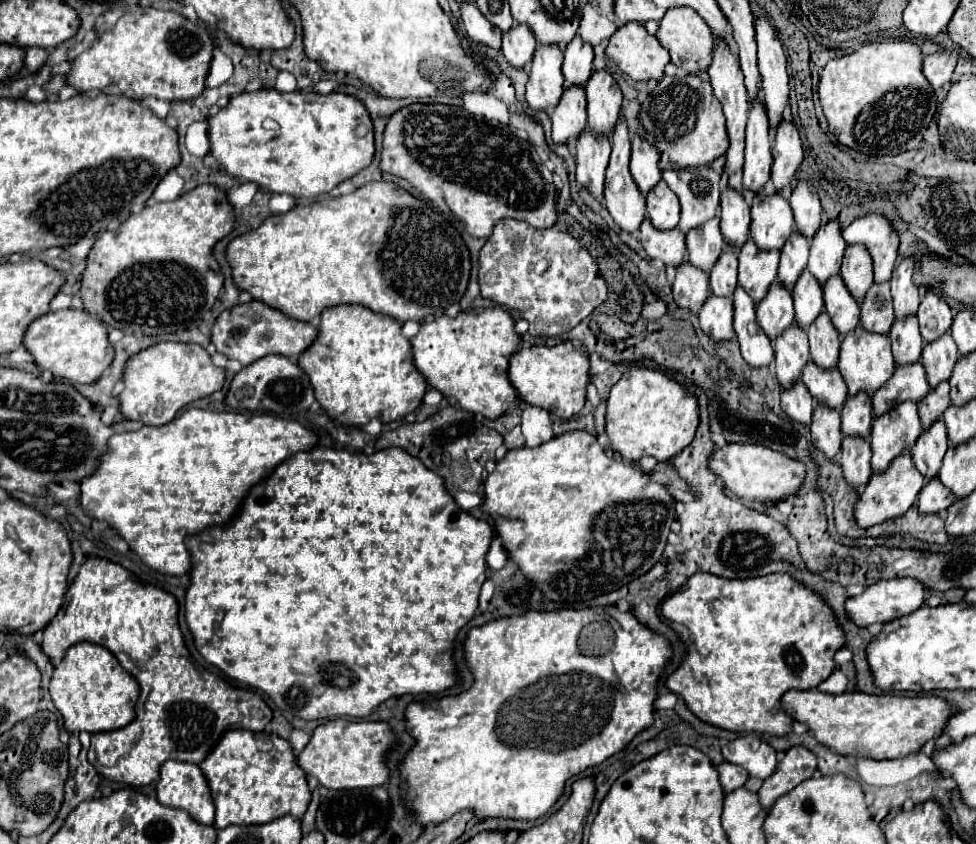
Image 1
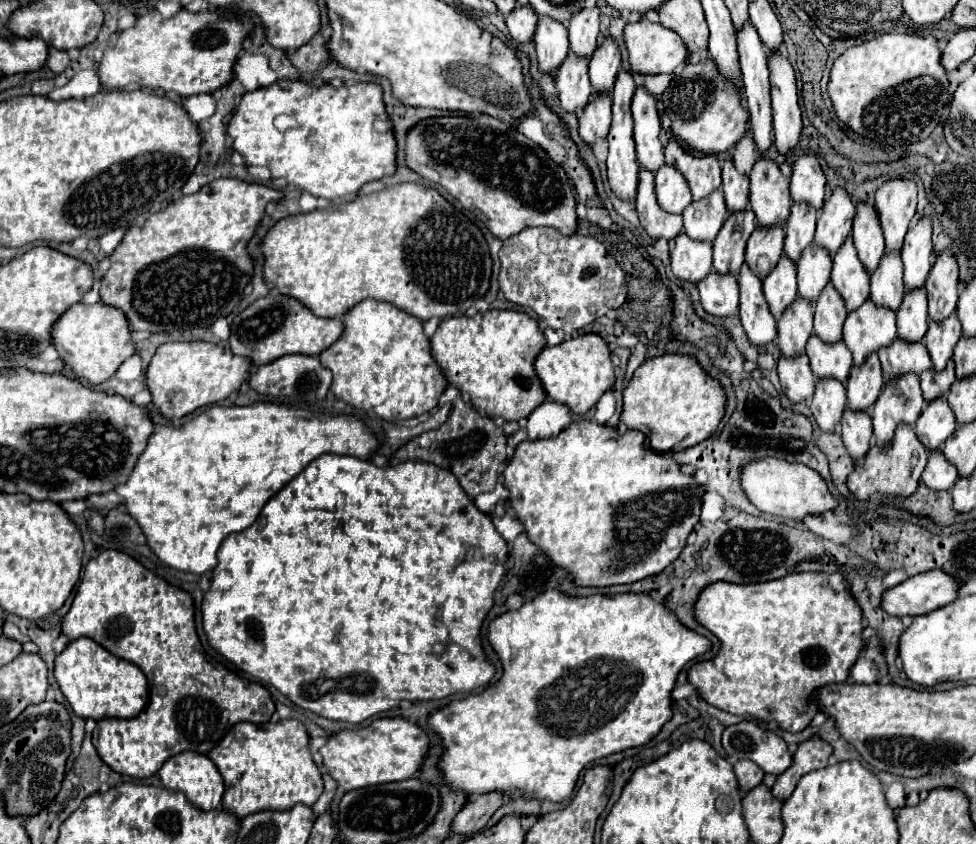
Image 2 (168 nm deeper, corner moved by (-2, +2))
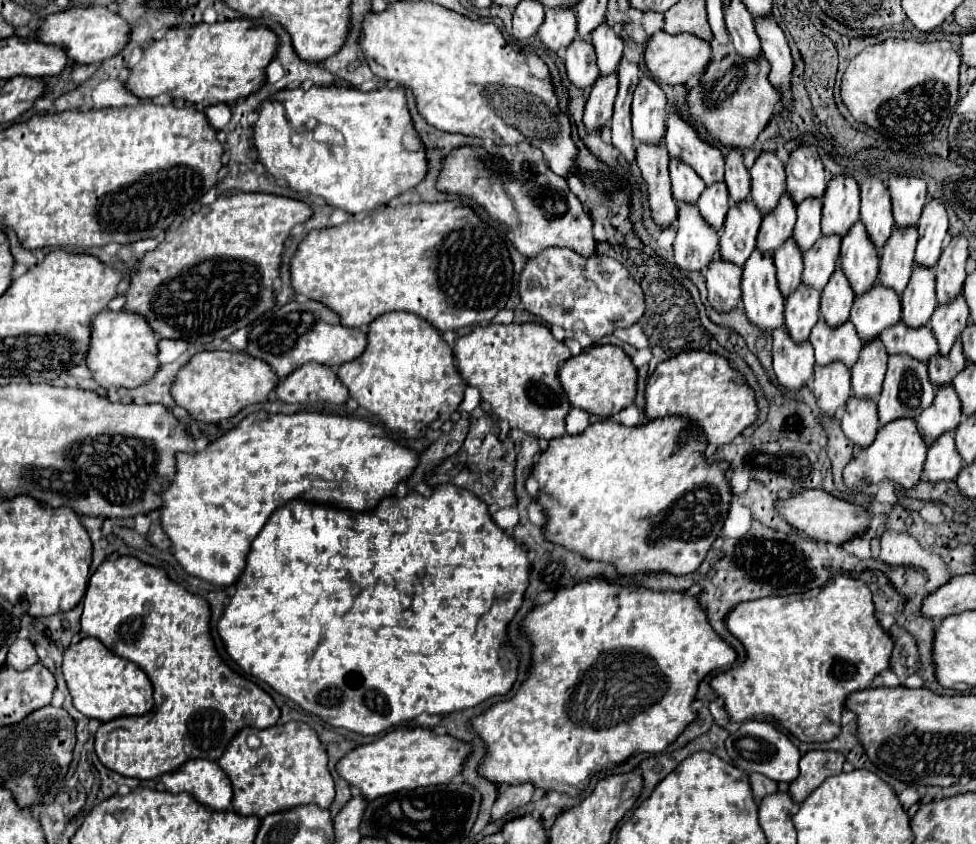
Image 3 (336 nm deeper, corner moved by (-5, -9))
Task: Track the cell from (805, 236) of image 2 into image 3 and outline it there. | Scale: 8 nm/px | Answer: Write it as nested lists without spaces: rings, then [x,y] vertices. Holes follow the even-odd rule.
[[[805,199],[797,205],[797,223],[793,229],[793,241],[797,247],[807,253],[813,243],[821,237],[821,201],[819,199]]]

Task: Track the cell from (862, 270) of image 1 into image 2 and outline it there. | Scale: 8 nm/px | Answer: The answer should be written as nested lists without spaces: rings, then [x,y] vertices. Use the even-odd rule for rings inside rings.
[[[860,200],[856,204],[852,238],[858,250],[860,262],[866,264],[868,272],[874,272],[876,264],[880,262],[880,256],[884,256],[886,244],[884,244],[884,232],[880,228],[880,218],[872,202]]]

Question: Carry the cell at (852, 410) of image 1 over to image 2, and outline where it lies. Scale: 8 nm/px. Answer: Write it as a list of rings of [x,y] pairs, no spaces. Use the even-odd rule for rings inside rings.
[[[870,354],[868,360],[860,366],[852,366],[846,392],[848,392],[848,408],[852,410],[870,410],[884,388],[884,376],[880,368],[878,354]]]

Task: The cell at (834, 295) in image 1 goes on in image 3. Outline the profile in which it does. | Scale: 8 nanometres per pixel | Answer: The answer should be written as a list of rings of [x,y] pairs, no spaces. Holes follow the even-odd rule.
[[[855,223],[849,235],[843,237],[839,267],[845,273],[855,295],[865,295],[877,283],[879,255],[867,237],[863,223]]]

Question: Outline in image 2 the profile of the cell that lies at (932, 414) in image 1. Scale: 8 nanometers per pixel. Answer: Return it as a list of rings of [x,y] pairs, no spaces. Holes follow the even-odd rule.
[[[948,360],[946,368],[942,372],[930,368],[930,370],[924,370],[920,374],[920,380],[922,380],[922,392],[924,392],[924,398],[930,402],[934,398],[940,398],[940,396],[946,396],[948,394],[948,388],[950,384],[956,380],[954,376],[954,360]]]

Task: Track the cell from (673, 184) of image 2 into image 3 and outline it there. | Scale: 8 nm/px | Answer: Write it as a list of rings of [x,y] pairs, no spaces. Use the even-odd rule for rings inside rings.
[[[671,161],[669,163],[669,173],[671,173],[671,191],[673,199],[677,203],[691,203],[695,205],[699,195],[705,189],[705,183],[699,179],[699,175],[685,163]]]

